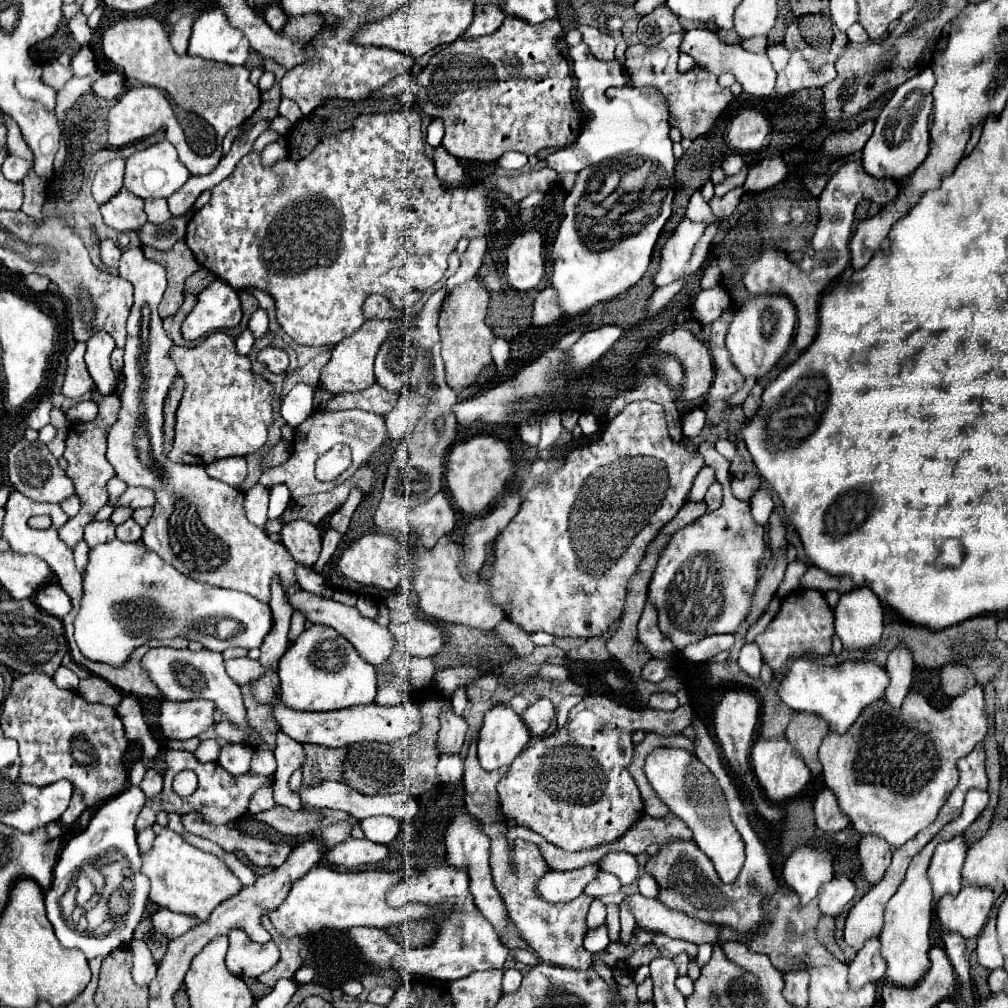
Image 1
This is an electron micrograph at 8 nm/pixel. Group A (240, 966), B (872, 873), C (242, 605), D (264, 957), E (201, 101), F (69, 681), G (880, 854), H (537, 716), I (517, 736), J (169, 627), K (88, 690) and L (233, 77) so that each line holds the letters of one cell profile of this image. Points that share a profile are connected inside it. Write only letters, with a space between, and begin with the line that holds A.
A D
B G
C J
E L
F
H
I
K

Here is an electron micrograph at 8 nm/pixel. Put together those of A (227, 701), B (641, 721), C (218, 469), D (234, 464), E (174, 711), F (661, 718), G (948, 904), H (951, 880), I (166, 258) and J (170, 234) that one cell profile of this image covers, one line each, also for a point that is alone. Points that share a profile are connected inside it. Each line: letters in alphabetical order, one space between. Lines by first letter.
A
B F
C D
E
G
H
I
J

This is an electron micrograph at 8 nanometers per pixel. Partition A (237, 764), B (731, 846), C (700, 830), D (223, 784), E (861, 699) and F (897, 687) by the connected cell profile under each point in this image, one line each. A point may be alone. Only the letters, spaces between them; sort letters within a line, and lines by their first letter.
A
B C
D
E
F

